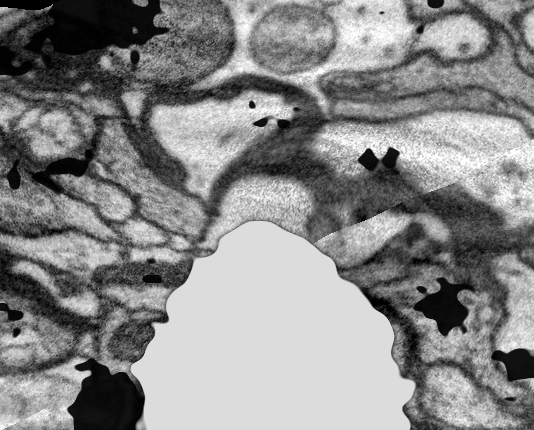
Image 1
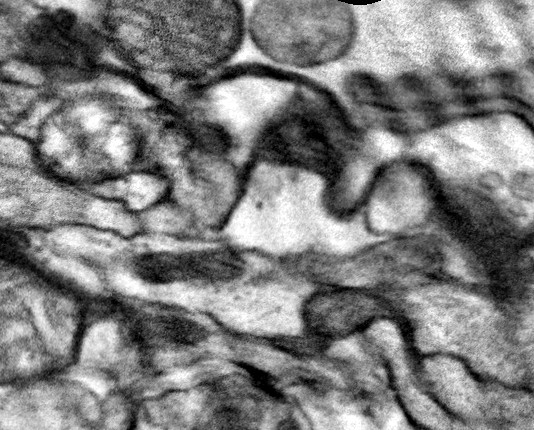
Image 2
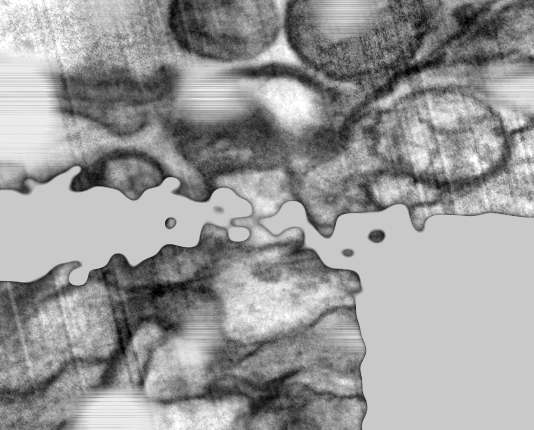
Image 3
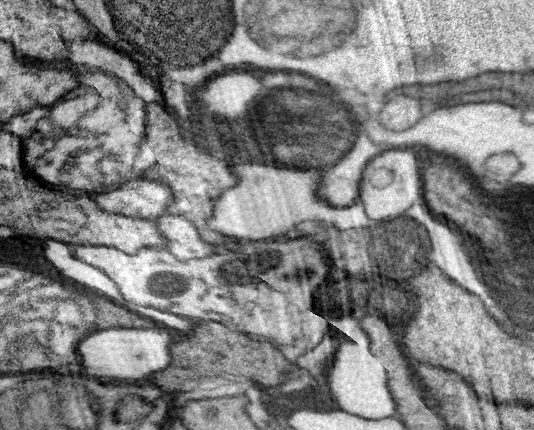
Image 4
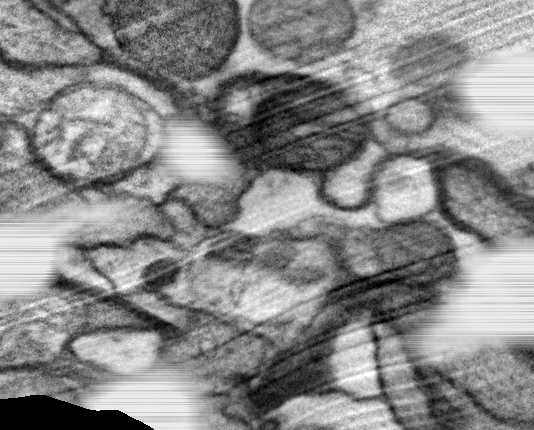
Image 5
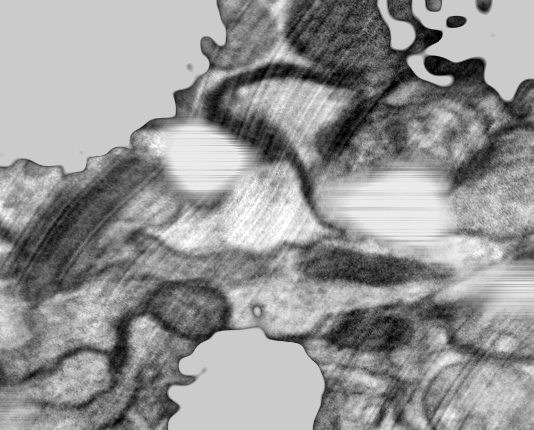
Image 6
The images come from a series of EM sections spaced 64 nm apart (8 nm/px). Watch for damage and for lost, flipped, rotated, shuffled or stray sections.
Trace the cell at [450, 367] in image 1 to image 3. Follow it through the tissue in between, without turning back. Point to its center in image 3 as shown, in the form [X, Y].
[22, 420]

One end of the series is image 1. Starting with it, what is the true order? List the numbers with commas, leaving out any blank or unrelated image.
1, 6, 2, 3, 4, 5

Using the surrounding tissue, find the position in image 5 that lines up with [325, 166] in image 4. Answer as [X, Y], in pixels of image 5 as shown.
[329, 166]

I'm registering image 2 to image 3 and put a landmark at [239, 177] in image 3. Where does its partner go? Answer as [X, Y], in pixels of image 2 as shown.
[300, 176]

